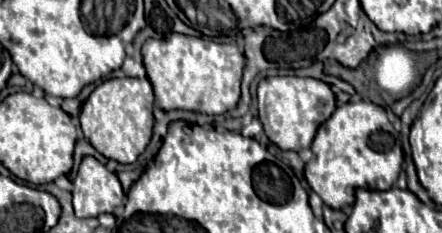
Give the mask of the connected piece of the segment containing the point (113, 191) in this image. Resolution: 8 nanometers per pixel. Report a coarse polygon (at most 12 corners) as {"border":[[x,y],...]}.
{"border":[[84,157],[72,199],[78,217],[114,213],[124,201],[118,177]]}

